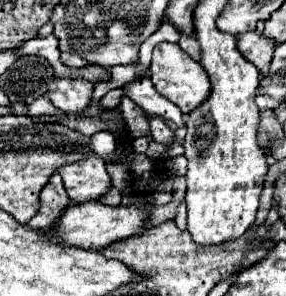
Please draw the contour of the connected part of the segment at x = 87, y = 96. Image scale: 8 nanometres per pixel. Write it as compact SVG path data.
M52 77L46 97L68 115L80 115L92 99L92 83L82 77Z

